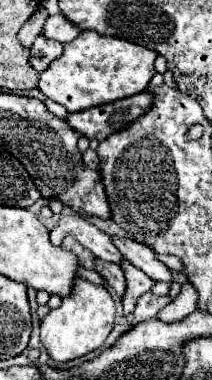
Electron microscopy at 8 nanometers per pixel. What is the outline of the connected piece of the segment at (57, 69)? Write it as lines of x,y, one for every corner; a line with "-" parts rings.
80,31
74,41
64,45
64,53
52,61
50,69
40,73
36,87
52,101
64,105
68,113
76,113
146,91
150,79
156,75
154,59
156,51
142,45
92,31

